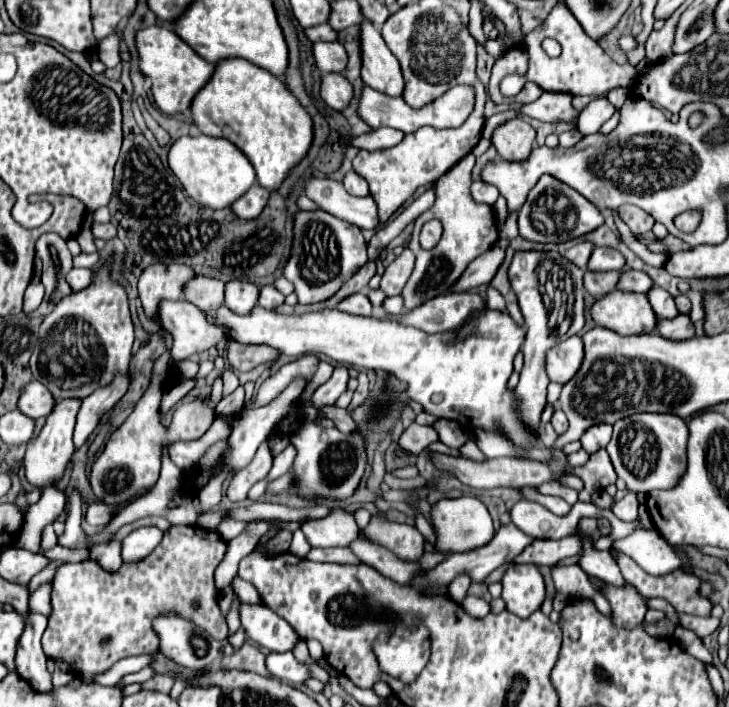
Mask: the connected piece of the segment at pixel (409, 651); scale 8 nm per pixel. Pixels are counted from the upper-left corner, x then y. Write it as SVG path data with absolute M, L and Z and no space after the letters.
M410 628L392 636L382 636L374 644L380 668L402 682L418 678L430 658L430 640L426 628Z

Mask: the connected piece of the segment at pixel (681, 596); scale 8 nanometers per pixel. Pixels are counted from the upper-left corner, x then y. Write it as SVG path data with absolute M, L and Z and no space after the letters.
M614 550L616 552L616 564L620 566L622 570L622 576L628 584L634 584L638 588L640 594L644 594L646 598L666 598L680 614L692 614L692 616L702 616L702 618L708 618L710 612L712 612L712 602L708 598L702 598L698 596L698 586L700 586L700 580L694 578L692 574L684 574L680 570L672 570L664 576L652 576L648 574L646 570L642 570L630 556L626 556L624 552L620 550Z

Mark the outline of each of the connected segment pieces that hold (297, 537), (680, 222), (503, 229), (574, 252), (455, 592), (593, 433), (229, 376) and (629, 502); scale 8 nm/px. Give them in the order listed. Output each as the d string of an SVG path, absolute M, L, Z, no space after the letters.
M296 530L296 532L294 532L294 538L292 538L292 542L290 542L290 552L296 554L296 556L300 556L300 558L306 558L306 552L308 552L310 548L312 548L312 546L310 546L308 540L304 538L304 534L302 534L300 530Z
M692 210L678 215L674 219L675 226L685 232L694 231L701 221L701 212L699 210Z
M514 210L514 212L510 212L510 216L506 218L506 222L498 228L498 234L500 234L500 238L508 238L508 240L512 240L516 234L518 234L518 226L516 226L516 216L518 216L518 212Z
M578 242L578 244L574 244L570 250L566 250L564 256L566 256L570 262L574 262L578 268L586 270L586 264L588 264L588 258L590 258L592 250L594 250L594 244L592 244L592 242Z
M466 574L457 576L450 586L448 586L449 595L456 602L461 603L467 595L467 591L471 584L470 577Z
M596 424L582 434L580 442L582 442L582 448L588 454L592 454L600 448L606 448L606 444L610 442L610 436L612 436L612 424Z
M225 370L222 375L223 397L231 394L238 386L239 380L233 371Z
M624 494L614 506L612 512L620 518L620 520L634 520L638 516L638 500L634 494Z

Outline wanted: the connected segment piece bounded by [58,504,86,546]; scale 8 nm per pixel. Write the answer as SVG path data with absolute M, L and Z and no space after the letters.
M72 504L70 516L66 520L66 530L64 534L58 538L60 546L74 546L76 542L84 542L86 534L82 530L82 506L80 504Z

